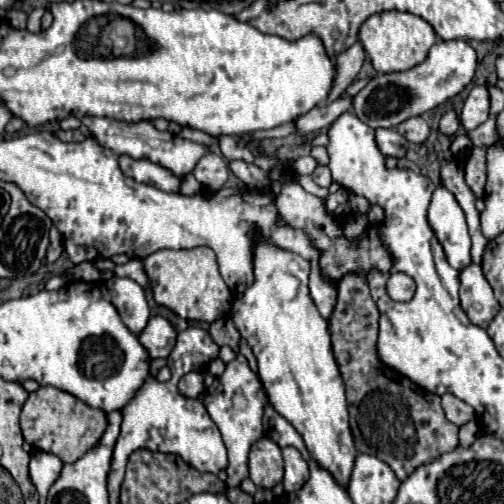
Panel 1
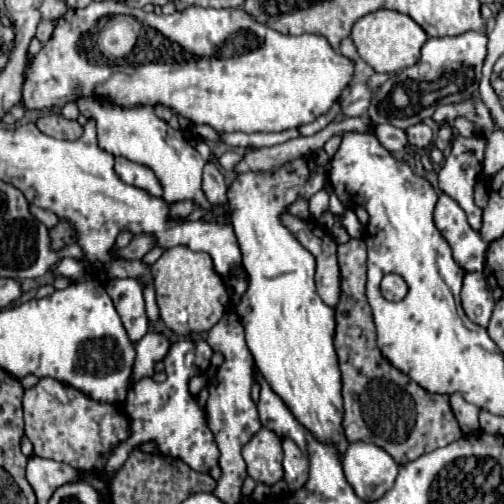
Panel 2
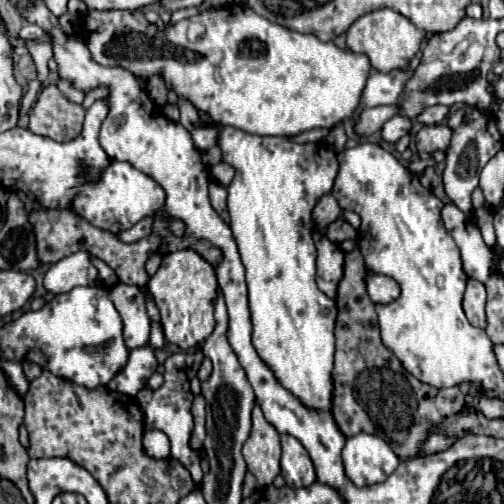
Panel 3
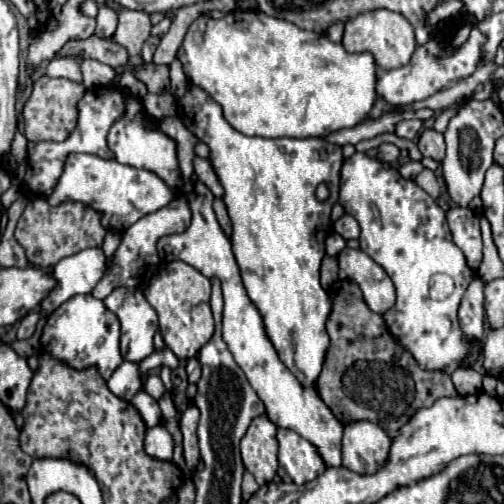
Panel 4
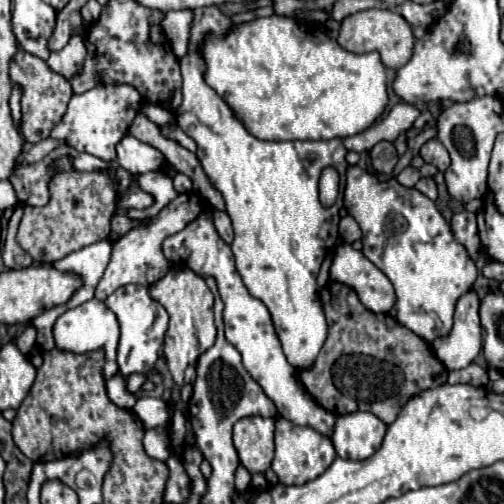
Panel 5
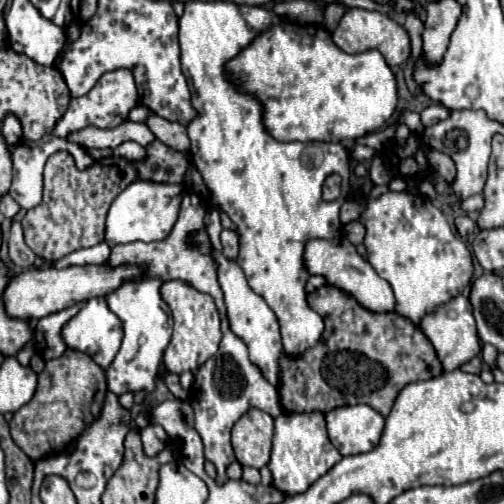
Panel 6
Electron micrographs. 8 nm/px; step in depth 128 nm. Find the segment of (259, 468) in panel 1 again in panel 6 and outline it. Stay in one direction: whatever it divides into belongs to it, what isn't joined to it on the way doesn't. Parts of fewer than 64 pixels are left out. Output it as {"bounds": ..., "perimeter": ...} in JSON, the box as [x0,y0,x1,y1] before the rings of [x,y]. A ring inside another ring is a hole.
{"bounds":[232,408,274,468],"perimeter":[[[252,408],[232,428],[232,446],[242,466],[262,468],[270,460],[274,420],[262,410]]]}

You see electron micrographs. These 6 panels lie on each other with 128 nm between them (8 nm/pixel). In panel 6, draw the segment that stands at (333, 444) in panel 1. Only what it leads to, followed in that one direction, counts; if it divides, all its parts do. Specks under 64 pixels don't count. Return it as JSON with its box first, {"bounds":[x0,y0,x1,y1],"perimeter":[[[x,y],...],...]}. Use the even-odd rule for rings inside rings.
{"bounds":[180,2,350,356],"perimeter":[[[186,2],[184,14],[182,14],[182,18],[180,18],[180,50],[182,50],[182,72],[184,72],[184,76],[188,78],[188,86],[190,86],[190,92],[192,92],[192,100],[190,100],[190,102],[192,102],[192,108],[196,110],[196,118],[192,118],[190,124],[186,126],[186,128],[188,128],[190,142],[192,142],[192,146],[190,146],[190,160],[192,160],[192,164],[200,170],[200,174],[202,174],[208,190],[212,192],[210,204],[212,204],[212,206],[218,206],[220,210],[224,210],[224,212],[230,216],[230,220],[234,222],[234,226],[236,226],[236,232],[238,232],[238,238],[240,238],[240,256],[236,258],[236,262],[238,262],[240,268],[244,270],[246,280],[248,280],[248,286],[250,286],[256,294],[260,294],[260,296],[266,300],[266,304],[274,310],[274,314],[276,314],[276,318],[278,318],[278,324],[280,324],[280,332],[282,332],[284,352],[286,352],[288,356],[300,356],[300,354],[304,354],[308,348],[312,348],[312,344],[316,344],[316,342],[320,340],[322,332],[324,332],[324,320],[322,320],[322,316],[316,314],[316,312],[308,306],[308,302],[306,302],[306,282],[308,282],[310,274],[308,274],[308,270],[304,268],[304,246],[306,246],[306,242],[312,240],[312,238],[332,240],[332,238],[336,238],[336,236],[340,234],[338,210],[340,210],[340,206],[342,206],[342,203],[346,200],[350,192],[350,154],[348,154],[346,146],[342,146],[340,142],[278,142],[278,140],[274,140],[274,138],[266,132],[266,128],[264,128],[264,124],[262,124],[262,106],[260,106],[260,102],[258,102],[254,96],[250,96],[250,94],[238,92],[236,86],[226,78],[226,74],[224,74],[224,64],[226,64],[230,58],[234,58],[244,46],[248,46],[260,32],[264,32],[268,26],[278,24],[278,22],[280,22],[280,18],[278,18],[272,10],[260,8],[260,6],[242,6],[242,4],[234,4],[234,2]],[[328,174],[340,174],[342,179],[341,198],[334,200],[334,202],[324,202],[322,196],[320,196],[320,194],[322,194],[322,184],[324,184],[324,180],[326,180]]]}

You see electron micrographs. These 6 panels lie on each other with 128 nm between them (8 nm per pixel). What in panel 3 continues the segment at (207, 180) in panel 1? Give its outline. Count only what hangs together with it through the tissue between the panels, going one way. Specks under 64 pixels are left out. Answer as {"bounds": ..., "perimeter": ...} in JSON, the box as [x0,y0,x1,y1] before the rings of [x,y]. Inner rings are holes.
{"bounds":[210,178,228,220],"perimeter":[[[210,178],[210,202],[212,208],[224,218],[228,220],[228,210],[226,210],[226,188],[220,186],[216,180]]]}

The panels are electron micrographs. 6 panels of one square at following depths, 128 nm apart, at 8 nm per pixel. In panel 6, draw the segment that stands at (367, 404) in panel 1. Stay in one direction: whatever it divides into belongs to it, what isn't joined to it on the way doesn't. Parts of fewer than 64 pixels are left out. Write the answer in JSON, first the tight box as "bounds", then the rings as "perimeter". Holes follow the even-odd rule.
{"bounds":[278,284,442,416],"perimeter":[[[330,284],[308,294],[308,304],[324,318],[326,330],[320,342],[314,348],[306,350],[302,356],[282,358],[278,392],[282,408],[286,412],[330,412],[332,408],[340,406],[368,404],[382,416],[388,416],[396,396],[406,384],[412,384],[416,380],[430,380],[442,374],[442,364],[430,340],[408,318],[402,318],[396,312],[368,312],[356,302],[356,298],[348,296],[344,290]]]}

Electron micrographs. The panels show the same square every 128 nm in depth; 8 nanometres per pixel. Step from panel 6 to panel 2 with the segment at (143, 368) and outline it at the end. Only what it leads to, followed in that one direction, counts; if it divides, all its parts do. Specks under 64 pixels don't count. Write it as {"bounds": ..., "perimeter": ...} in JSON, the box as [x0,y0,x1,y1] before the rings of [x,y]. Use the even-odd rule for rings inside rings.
{"bounds":[106,278,148,342],"perimeter":[[[134,278],[110,280],[106,282],[106,292],[116,306],[130,340],[138,342],[148,332],[148,316],[144,310],[140,282]]]}

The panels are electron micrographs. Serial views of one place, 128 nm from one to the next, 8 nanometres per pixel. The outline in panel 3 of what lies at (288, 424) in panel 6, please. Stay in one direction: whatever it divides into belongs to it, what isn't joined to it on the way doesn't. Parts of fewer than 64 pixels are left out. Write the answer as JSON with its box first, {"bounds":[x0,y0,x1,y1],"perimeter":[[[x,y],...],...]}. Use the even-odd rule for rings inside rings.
{"bounds":[282,434,316,488],"perimeter":[[[284,434],[282,436],[282,478],[292,488],[304,488],[316,482],[314,464],[308,458],[304,446],[294,438]]]}

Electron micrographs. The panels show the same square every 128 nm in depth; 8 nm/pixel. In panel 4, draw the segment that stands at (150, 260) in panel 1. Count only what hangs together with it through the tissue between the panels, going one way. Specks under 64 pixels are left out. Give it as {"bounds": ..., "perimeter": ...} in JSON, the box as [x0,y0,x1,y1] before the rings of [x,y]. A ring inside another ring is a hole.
{"bounds":[146,260,214,358],"perimeter":[[[174,260],[158,270],[146,288],[146,300],[156,310],[166,346],[178,358],[194,358],[214,334],[210,312],[210,280],[182,260]]]}

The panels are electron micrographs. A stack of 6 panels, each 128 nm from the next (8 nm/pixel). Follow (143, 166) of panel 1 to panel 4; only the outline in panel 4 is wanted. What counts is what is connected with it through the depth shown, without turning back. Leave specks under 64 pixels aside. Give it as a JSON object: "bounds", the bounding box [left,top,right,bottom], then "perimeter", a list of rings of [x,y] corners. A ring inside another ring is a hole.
{"bounds":[46,154,174,232],"perimeter":[[[70,154],[56,190],[46,200],[50,206],[58,206],[66,200],[82,202],[102,214],[102,224],[106,230],[124,232],[142,216],[164,208],[172,198],[174,192],[170,192],[170,188],[154,172],[138,170],[116,160],[104,160],[92,154]]]}

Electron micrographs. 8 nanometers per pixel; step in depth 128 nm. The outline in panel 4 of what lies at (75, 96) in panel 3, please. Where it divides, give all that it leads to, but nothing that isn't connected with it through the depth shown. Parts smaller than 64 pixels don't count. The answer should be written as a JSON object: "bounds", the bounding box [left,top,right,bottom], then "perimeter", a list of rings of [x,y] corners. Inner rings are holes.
{"bounds":[46,56,82,82],"perimeter":[[[60,56],[52,58],[46,66],[48,76],[54,78],[66,78],[72,82],[82,82],[82,72],[80,72],[80,56]]]}

